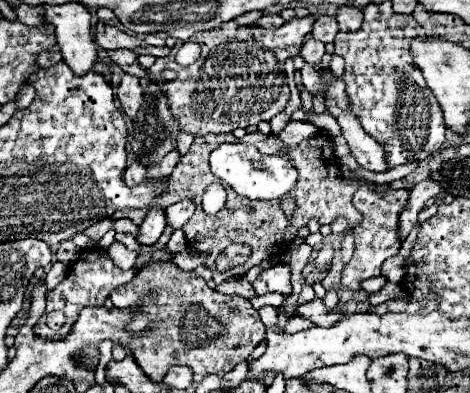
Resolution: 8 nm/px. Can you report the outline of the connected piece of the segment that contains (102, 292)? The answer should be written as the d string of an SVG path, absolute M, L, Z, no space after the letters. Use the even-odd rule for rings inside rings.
M102 249L82 251L80 257L78 257L78 261L68 269L66 279L46 295L46 303L48 303L48 305L46 305L46 313L44 313L44 315L38 319L38 323L34 325L34 333L36 333L38 337L44 337L44 339L64 339L66 333L70 333L72 325L74 325L76 319L78 319L78 313L80 313L84 307L102 307L104 301L110 297L110 293L112 293L114 289L118 289L120 285L132 281L134 275L136 275L134 269L122 271L120 267L116 267L114 261L108 257L108 253L102 251ZM54 309L62 309L64 315L66 315L66 319L68 319L66 325L64 325L60 331L50 331L48 325L46 325L46 315L48 315L50 311L54 311Z

